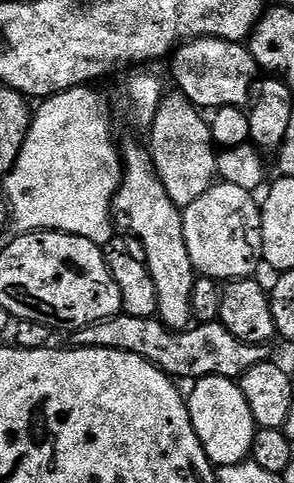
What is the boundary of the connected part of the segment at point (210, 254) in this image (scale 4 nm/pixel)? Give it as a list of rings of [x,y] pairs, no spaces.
[[[216,182],[196,202],[182,209],[184,242],[198,276],[219,282],[253,277],[262,258],[262,210],[255,193]]]

